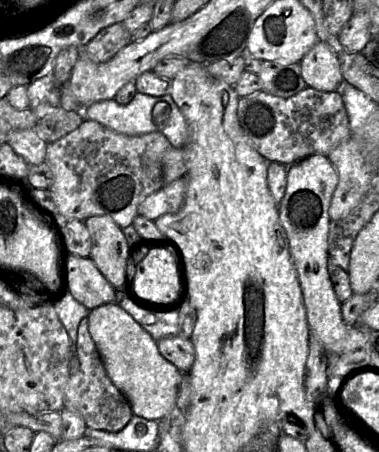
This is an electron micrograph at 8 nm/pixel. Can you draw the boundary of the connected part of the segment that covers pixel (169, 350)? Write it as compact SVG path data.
M167 336L157 341L161 355L180 372L188 373L195 361L195 349L189 338Z

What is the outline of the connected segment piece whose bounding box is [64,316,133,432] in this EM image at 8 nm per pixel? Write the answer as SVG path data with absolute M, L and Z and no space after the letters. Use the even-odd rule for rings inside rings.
M87 316L78 325L75 354L79 359L79 369L68 378L64 391L64 407L81 415L87 427L110 432L123 429L133 416L132 408L104 368L98 349L89 332Z

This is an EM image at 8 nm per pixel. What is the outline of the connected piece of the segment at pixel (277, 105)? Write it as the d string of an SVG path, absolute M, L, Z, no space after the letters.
M306 87L291 97L280 97L264 90L240 97L237 116L255 149L268 161L292 166L315 155L328 155L350 135L348 114L338 91Z

